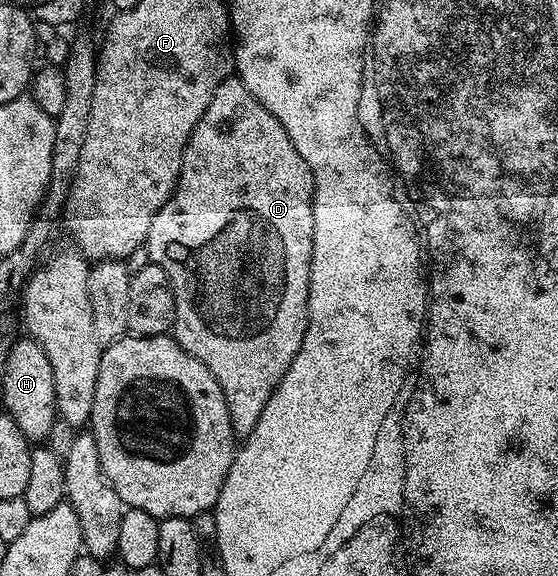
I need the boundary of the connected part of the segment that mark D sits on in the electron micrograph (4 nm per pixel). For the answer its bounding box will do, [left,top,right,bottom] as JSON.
[144,75,314,439]

